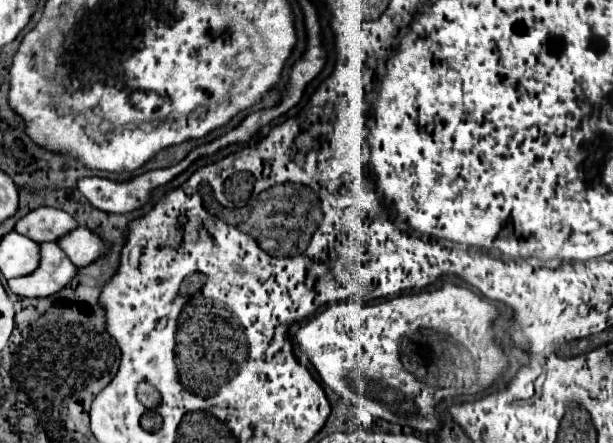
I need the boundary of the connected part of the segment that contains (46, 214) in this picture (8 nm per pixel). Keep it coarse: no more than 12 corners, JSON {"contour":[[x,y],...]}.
{"contour":[[42,206],[18,220],[16,232],[40,244],[58,242],[78,222]]}

